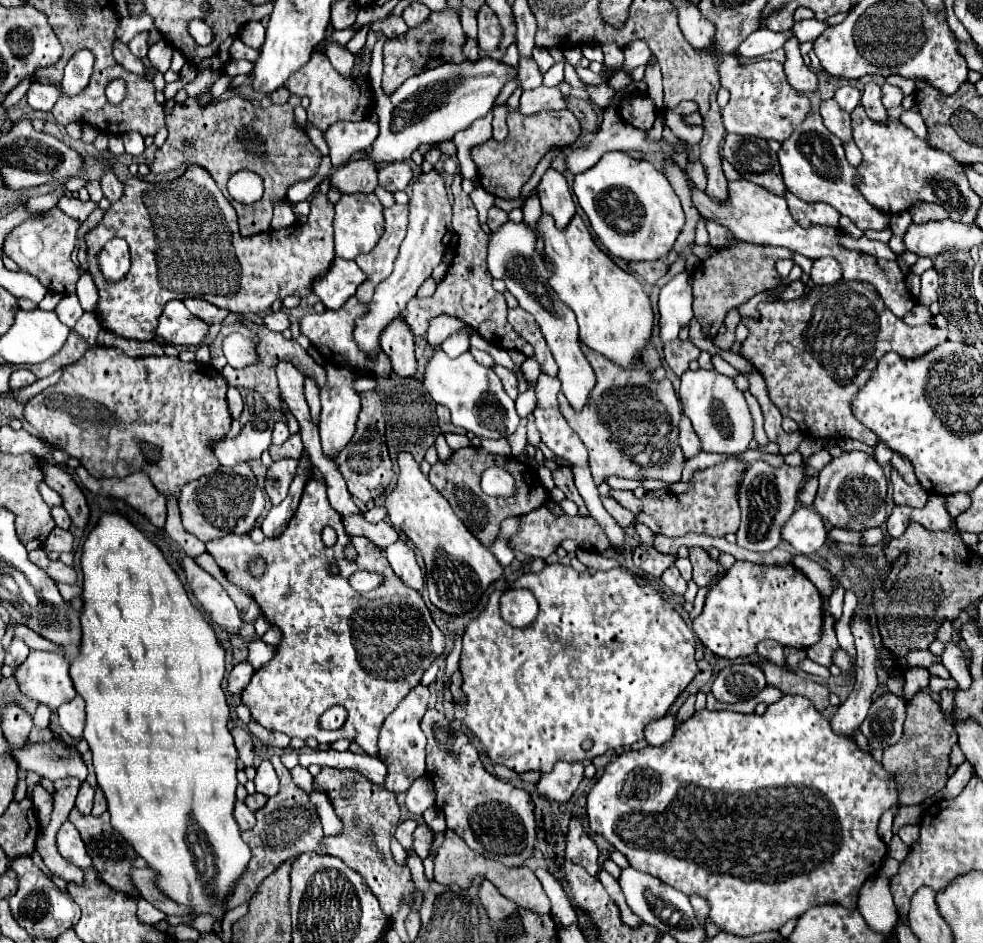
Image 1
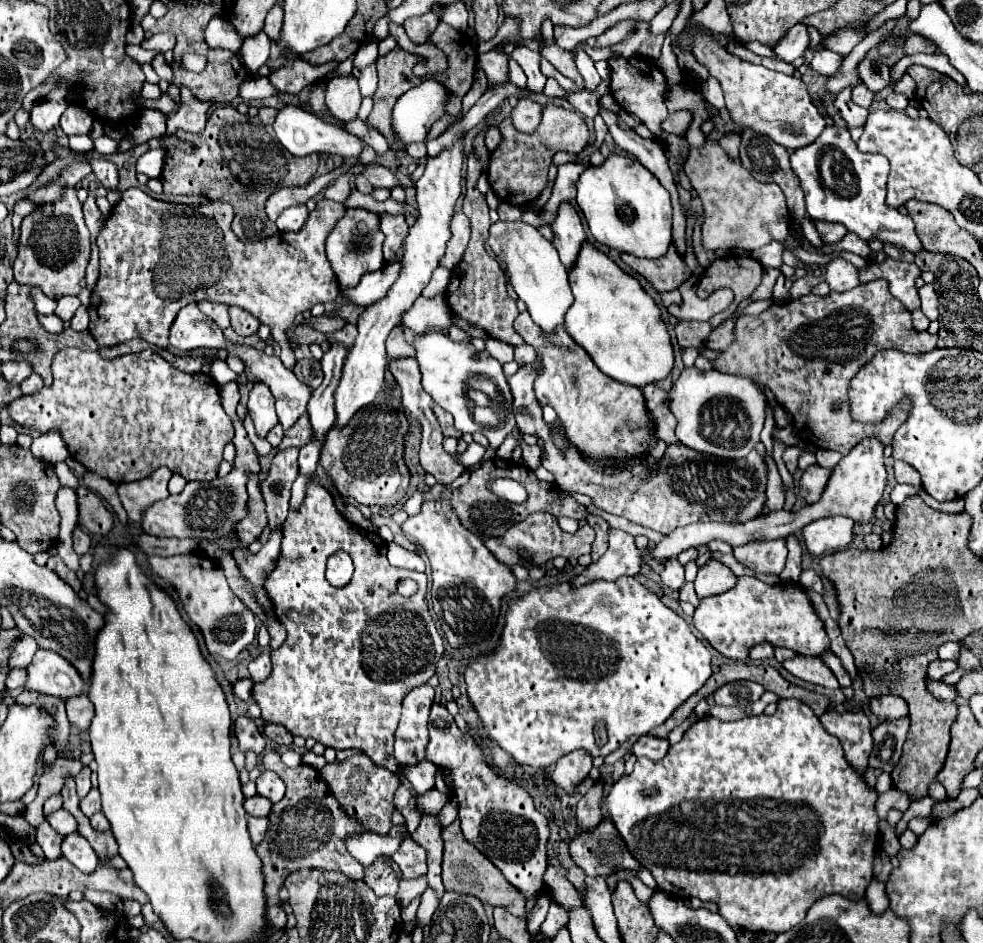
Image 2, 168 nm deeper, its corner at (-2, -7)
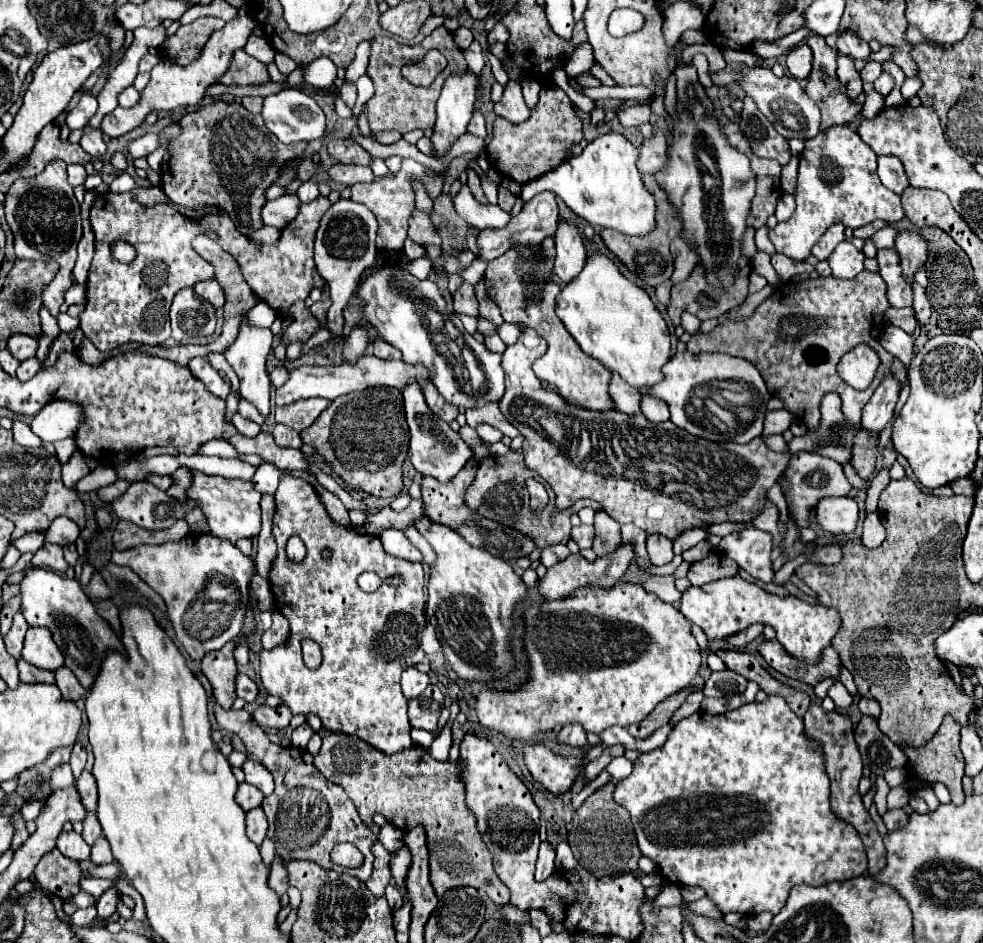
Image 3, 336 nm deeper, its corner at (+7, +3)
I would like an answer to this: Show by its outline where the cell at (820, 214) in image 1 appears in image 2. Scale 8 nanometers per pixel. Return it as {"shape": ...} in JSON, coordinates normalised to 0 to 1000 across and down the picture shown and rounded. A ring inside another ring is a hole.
{"shape":[[[830,235],[830,244],[838,259],[850,259],[861,250],[861,242],[857,242],[857,238],[832,238]]]}

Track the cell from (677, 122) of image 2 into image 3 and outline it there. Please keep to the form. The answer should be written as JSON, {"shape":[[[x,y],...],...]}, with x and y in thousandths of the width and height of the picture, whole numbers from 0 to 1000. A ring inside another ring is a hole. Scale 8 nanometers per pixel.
{"shape":[[[644,112],[630,119],[630,129],[634,134],[650,134],[662,127],[662,112]]]}

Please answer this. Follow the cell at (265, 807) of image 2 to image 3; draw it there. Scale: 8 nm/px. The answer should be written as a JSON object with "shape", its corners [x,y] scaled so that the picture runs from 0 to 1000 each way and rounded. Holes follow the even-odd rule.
{"shape":[[[247,829],[247,831],[243,831],[243,838],[241,838],[241,844],[239,844],[239,848],[241,848],[241,853],[251,861],[251,859],[255,859],[255,857],[261,857],[261,855],[266,855],[266,850],[268,850],[268,842],[259,836],[259,834],[255,834],[255,831],[251,831],[251,829]]]}

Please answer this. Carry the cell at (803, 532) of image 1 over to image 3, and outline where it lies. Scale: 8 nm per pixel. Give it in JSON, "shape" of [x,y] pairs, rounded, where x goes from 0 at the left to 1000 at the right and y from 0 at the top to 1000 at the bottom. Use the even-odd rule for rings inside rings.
{"shape":[[[837,528],[829,539],[831,556],[845,566],[866,566],[874,549],[874,534],[868,528]]]}

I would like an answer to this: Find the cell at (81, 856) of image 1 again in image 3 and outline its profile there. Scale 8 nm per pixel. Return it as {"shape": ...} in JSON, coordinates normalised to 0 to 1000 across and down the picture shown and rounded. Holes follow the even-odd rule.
{"shape":[[[62,882],[58,889],[58,899],[62,901],[62,906],[66,906],[68,910],[74,912],[89,912],[91,910],[91,895],[82,889],[82,884],[78,882]]]}

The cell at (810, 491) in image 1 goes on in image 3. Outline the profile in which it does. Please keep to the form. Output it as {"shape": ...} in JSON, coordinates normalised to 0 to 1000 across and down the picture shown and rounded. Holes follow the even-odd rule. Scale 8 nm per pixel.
{"shape":[[[819,477],[815,481],[807,481],[807,486],[803,488],[803,494],[799,498],[799,507],[795,507],[795,515],[797,515],[797,520],[801,517],[801,524],[803,524],[801,530],[805,532],[805,545],[809,547],[811,556],[817,560],[823,556],[823,539],[831,537],[831,532],[835,528],[862,526],[862,522],[866,520],[854,490],[827,481],[827,479],[819,479]]]}

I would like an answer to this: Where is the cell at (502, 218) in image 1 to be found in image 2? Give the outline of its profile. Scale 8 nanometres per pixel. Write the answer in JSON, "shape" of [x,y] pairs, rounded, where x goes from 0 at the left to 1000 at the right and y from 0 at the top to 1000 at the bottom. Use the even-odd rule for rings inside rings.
{"shape":[[[511,214],[511,216],[507,218],[507,229],[509,229],[511,233],[529,233],[529,231],[531,231],[531,223],[529,223],[527,218],[523,218],[523,216]]]}

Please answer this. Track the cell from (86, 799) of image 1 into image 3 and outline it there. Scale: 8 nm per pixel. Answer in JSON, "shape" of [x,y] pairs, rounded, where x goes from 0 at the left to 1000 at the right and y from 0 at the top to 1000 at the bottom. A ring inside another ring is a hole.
{"shape":[[[84,817],[82,825],[76,829],[76,836],[80,840],[80,846],[86,855],[86,859],[97,861],[99,859],[99,834],[97,834],[97,825],[93,819]]]}

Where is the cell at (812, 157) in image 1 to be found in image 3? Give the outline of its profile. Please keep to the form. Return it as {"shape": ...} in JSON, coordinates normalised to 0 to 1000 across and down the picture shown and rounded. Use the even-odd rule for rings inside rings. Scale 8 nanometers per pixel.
{"shape":[[[845,134],[819,151],[813,165],[809,212],[809,227],[782,246],[790,267],[807,276],[819,276],[825,269],[825,261],[849,235],[874,242],[890,233],[910,238],[921,229],[915,206],[902,201],[892,187],[892,165],[864,134]]]}

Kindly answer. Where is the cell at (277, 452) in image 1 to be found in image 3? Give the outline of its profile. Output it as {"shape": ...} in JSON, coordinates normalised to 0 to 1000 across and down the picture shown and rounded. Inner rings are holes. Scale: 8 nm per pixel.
{"shape":[[[314,422],[314,424],[306,424],[300,426],[296,431],[290,433],[282,433],[280,435],[280,448],[282,450],[290,450],[302,458],[312,456],[320,443],[335,431],[335,424],[331,422]]]}

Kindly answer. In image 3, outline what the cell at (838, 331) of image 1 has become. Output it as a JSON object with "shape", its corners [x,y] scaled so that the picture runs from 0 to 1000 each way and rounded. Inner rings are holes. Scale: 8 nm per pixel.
{"shape":[[[878,286],[868,297],[854,297],[847,293],[833,293],[829,297],[821,295],[813,299],[805,297],[790,303],[762,337],[756,337],[752,341],[738,339],[721,354],[705,354],[699,371],[703,375],[736,373],[762,382],[778,401],[784,420],[797,424],[799,433],[809,441],[809,445],[819,450],[821,456],[833,454],[833,424],[837,422],[837,418],[845,414],[854,416],[858,424],[856,435],[860,448],[866,456],[870,456],[876,448],[878,431],[888,420],[900,399],[908,397],[917,411],[923,405],[921,386],[894,365],[898,333],[902,327],[906,324],[902,318],[900,299],[894,288]],[[878,363],[892,371],[896,380],[896,390],[886,411],[880,416],[872,416],[854,401],[849,388],[860,373]]]}

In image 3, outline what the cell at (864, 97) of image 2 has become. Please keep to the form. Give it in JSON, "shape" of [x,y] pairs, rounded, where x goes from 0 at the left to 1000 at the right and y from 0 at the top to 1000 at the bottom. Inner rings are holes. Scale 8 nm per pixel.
{"shape":[[[884,64],[876,74],[874,74],[874,78],[876,78],[876,85],[878,87],[890,87],[894,81],[896,81],[896,68],[894,66],[888,66],[888,64]]]}

